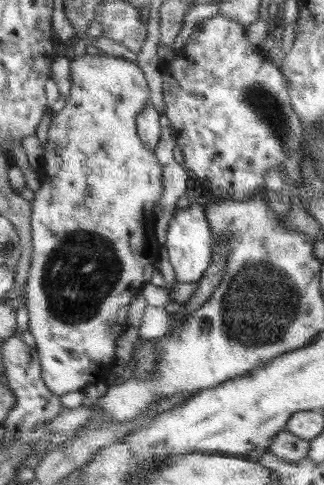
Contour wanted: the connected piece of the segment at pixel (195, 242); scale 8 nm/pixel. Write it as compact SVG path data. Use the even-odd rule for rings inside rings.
M190 205L175 211L174 217L170 220L163 247L168 252L169 262L175 271L175 279L178 283L198 282L213 262L214 241L206 219L204 209L200 205Z

